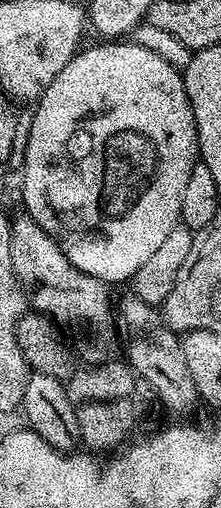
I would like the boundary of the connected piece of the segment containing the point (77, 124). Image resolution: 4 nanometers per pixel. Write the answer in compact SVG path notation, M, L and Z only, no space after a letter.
M100 43L104 45L96 45L93 49L87 47L81 48L75 57L70 59L70 63L66 63L66 67L62 67L62 71L58 71L58 75L51 83L45 87L44 92L40 94L35 102L36 114L33 115L32 121L28 125L28 146L26 147L26 155L24 156L24 168L22 176L24 176L24 205L27 216L34 219L34 223L38 223L38 227L42 227L42 231L46 231L46 235L50 235L56 240L56 246L66 255L66 259L78 271L84 273L85 278L97 277L97 282L112 283L108 281L124 281L131 282L132 277L138 271L138 267L142 267L142 263L146 263L146 259L150 259L150 255L154 255L154 251L158 251L159 245L166 240L166 235L170 235L170 231L174 231L174 227L180 224L180 212L182 211L182 195L186 191L186 182L190 180L190 171L198 164L198 146L196 143L196 124L194 123L194 115L192 108L188 102L186 95L186 87L181 70L176 69L170 63L166 63L166 59L162 59L158 55L154 55L154 51L146 51L146 47L138 47L131 43Z

